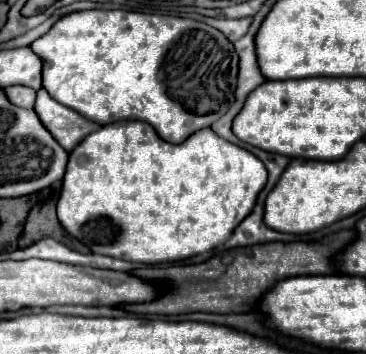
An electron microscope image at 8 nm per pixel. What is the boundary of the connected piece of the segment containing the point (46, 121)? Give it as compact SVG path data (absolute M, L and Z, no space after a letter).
M40 88L36 94L38 96L36 96L34 112L38 114L38 118L46 126L46 130L54 136L54 140L66 152L70 152L90 132L94 132L94 130L100 128L96 122L86 120L78 112L74 112L74 110L62 106L60 102L52 100L50 94L44 88Z

